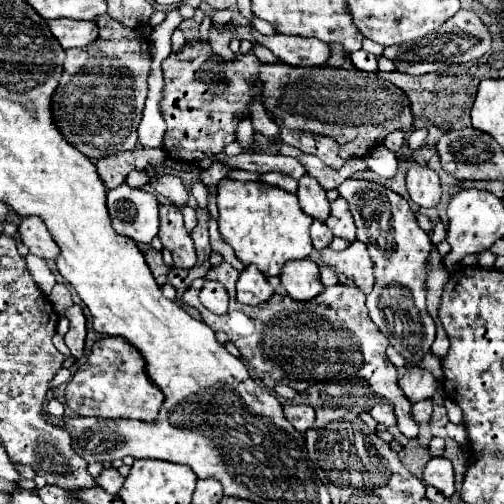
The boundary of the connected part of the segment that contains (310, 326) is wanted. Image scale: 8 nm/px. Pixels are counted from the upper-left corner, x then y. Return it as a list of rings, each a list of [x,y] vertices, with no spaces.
[[[228,262],[212,266],[206,280],[222,282],[230,294],[230,308],[224,316],[212,314],[200,304],[200,290],[204,278],[198,278],[190,284],[190,288],[182,294],[182,302],[200,312],[200,318],[216,332],[226,332],[232,344],[242,352],[242,358],[250,362],[258,380],[266,388],[274,388],[276,384],[286,384],[296,392],[304,392],[320,382],[336,382],[350,378],[364,378],[376,390],[378,396],[386,398],[398,418],[398,430],[406,438],[418,438],[418,424],[412,418],[412,404],[400,392],[398,372],[390,364],[386,356],[388,338],[380,334],[374,322],[368,316],[366,294],[356,286],[336,284],[326,288],[322,294],[312,298],[310,302],[298,302],[290,296],[276,294],[270,302],[262,306],[244,306],[236,302],[234,287],[239,272]]]

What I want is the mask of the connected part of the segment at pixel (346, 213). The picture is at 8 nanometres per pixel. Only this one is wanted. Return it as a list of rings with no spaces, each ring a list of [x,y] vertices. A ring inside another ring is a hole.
[[[338,198],[332,202],[332,212],[330,218],[326,220],[326,226],[334,232],[334,236],[346,238],[346,240],[356,240],[356,226],[348,208],[348,202],[344,198]]]

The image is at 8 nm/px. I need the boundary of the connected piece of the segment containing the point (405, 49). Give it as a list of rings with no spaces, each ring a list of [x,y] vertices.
[[[460,9],[456,16],[446,20],[446,28],[440,28],[436,32],[430,32],[424,36],[424,40],[418,40],[416,44],[396,44],[384,48],[382,56],[392,60],[396,64],[398,72],[410,74],[410,76],[422,76],[430,72],[438,72],[446,68],[446,64],[466,64],[470,60],[480,60],[490,50],[490,32],[488,28],[478,20],[474,12]]]

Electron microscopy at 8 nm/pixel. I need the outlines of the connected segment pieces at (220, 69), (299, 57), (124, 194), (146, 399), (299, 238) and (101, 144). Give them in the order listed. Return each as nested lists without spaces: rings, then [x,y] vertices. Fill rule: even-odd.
[[[196,40],[194,44],[186,44],[182,52],[170,54],[162,62],[164,72],[164,92],[160,102],[160,112],[168,124],[166,136],[164,136],[164,152],[178,162],[196,162],[202,158],[208,158],[212,154],[218,154],[224,150],[226,144],[236,140],[236,126],[244,114],[248,114],[248,106],[252,102],[250,90],[252,90],[252,76],[258,74],[262,62],[254,56],[254,52],[238,54],[234,62],[222,62],[218,56],[214,56],[210,44]],[[230,88],[234,92],[234,98],[228,98],[224,90]]]
[[[250,30],[252,42],[266,46],[278,60],[282,60],[288,66],[320,66],[328,60],[328,44],[320,42],[316,38],[300,38],[300,36],[264,36],[258,30]]]
[[[122,184],[114,190],[108,190],[108,210],[110,210],[110,218],[112,218],[112,226],[114,226],[116,234],[128,236],[134,242],[150,244],[152,238],[160,230],[158,200],[154,194],[150,194],[146,190],[134,190],[134,188],[128,188],[126,184]]]
[[[100,338],[94,342],[86,362],[76,370],[66,386],[66,404],[78,416],[132,418],[154,422],[164,402],[164,394],[148,380],[142,354],[124,338]]]
[[[224,178],[218,184],[218,210],[222,240],[234,248],[244,266],[254,264],[264,276],[278,276],[288,260],[308,258],[314,252],[310,240],[312,218],[302,212],[296,194],[260,182],[232,182]]]
[[[108,14],[96,16],[98,38],[94,44],[84,48],[66,50],[64,58],[64,72],[56,92],[52,94],[52,118],[60,134],[84,156],[90,160],[100,160],[110,156],[110,152],[128,152],[134,150],[138,144],[136,130],[142,120],[142,110],[148,94],[148,72],[150,72],[150,46],[148,38],[140,36],[134,28],[124,28],[124,24],[112,20]]]

